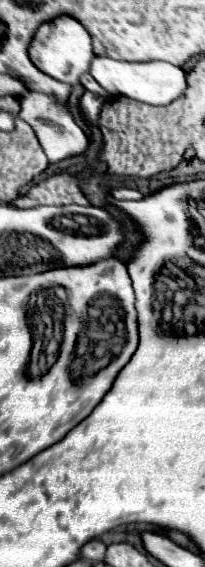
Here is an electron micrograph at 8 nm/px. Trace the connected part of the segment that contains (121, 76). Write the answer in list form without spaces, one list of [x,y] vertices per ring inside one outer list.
[[[93,58],[91,62],[91,76],[101,84],[103,90],[107,90],[111,96],[125,96],[137,102],[145,104],[157,104],[167,106],[173,100],[177,100],[185,90],[185,72],[169,62],[119,62],[111,58]]]

